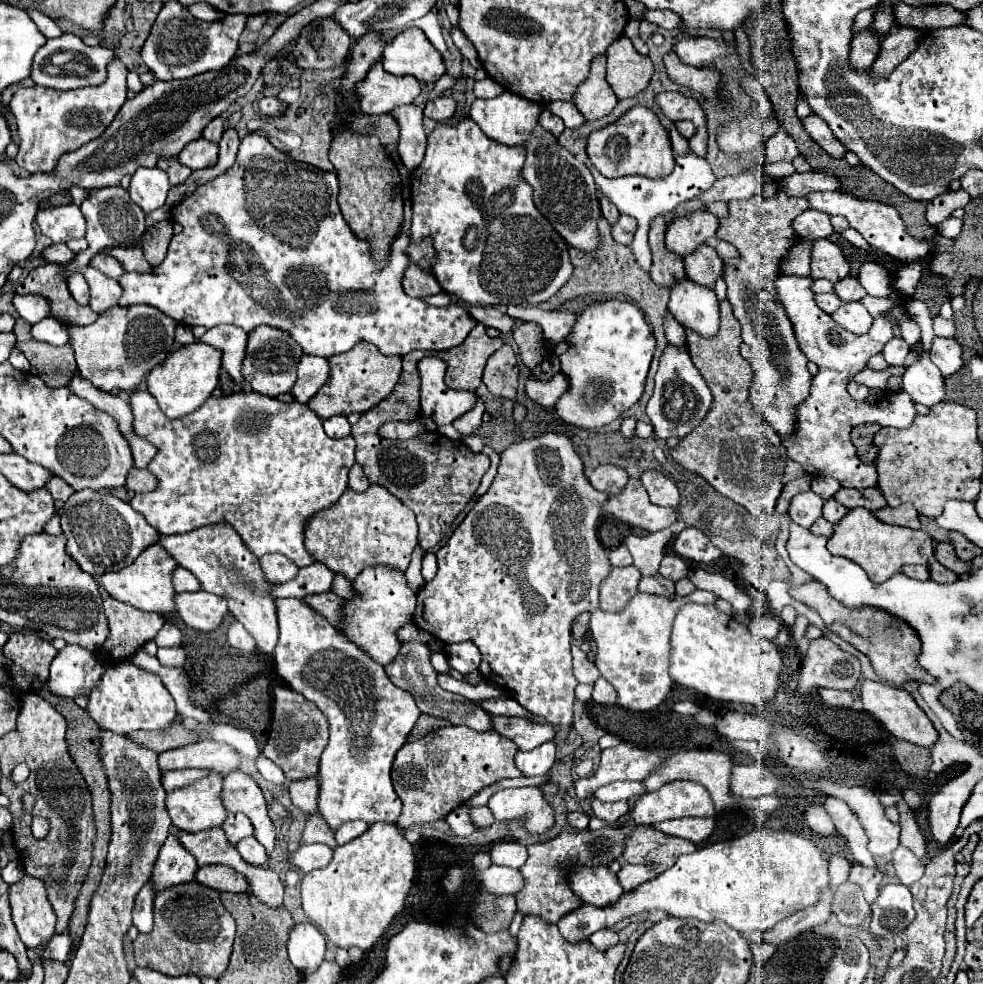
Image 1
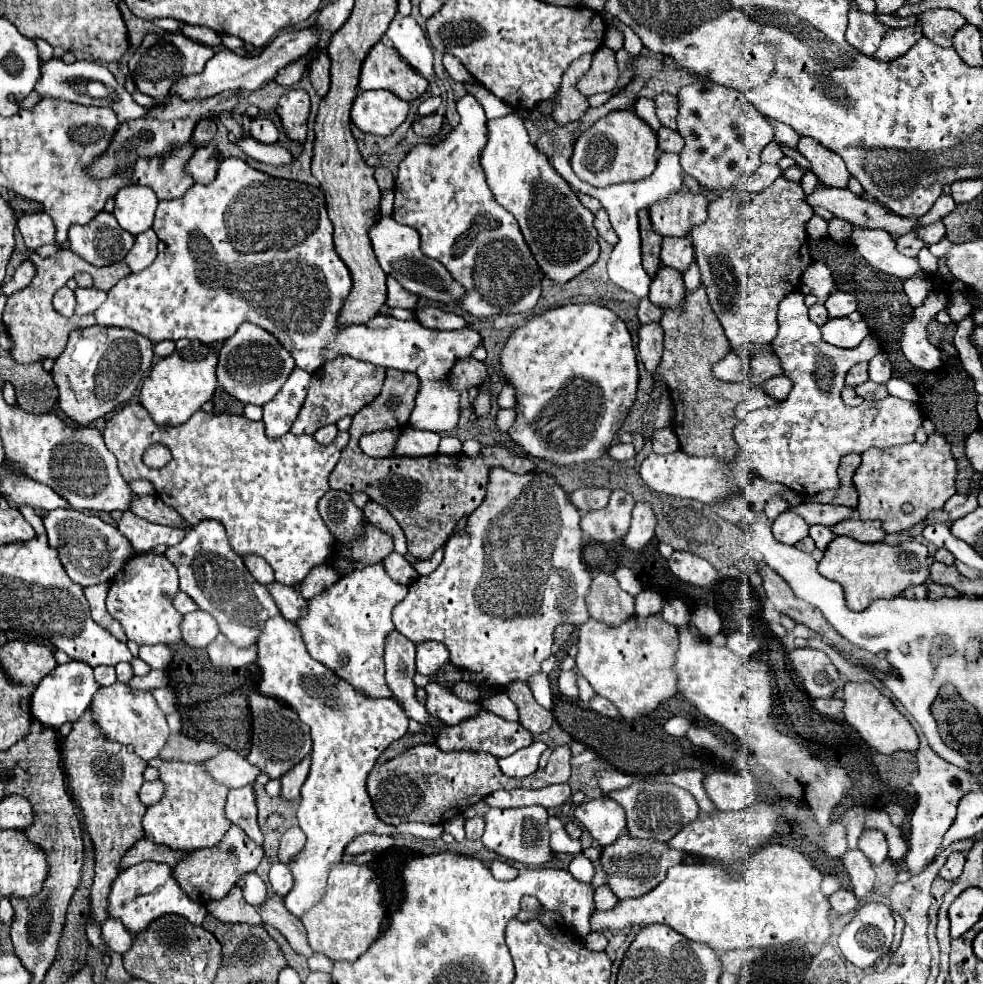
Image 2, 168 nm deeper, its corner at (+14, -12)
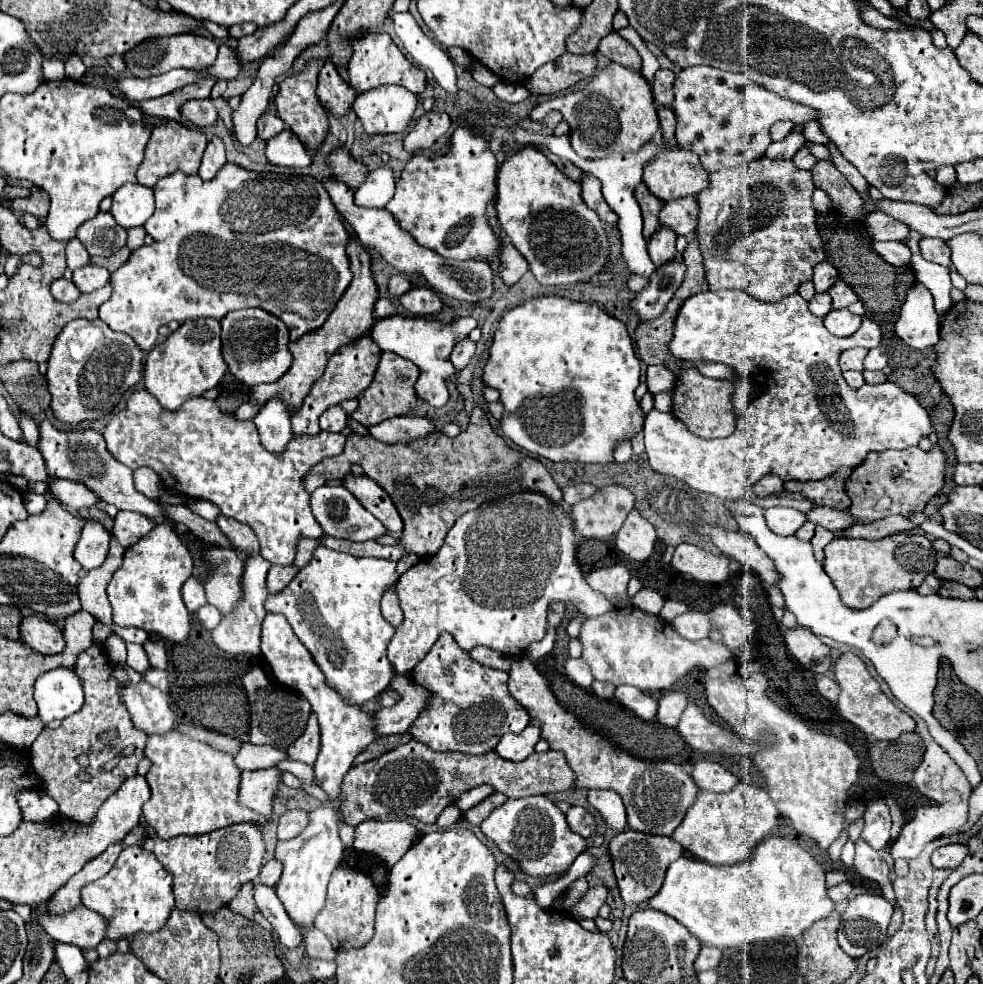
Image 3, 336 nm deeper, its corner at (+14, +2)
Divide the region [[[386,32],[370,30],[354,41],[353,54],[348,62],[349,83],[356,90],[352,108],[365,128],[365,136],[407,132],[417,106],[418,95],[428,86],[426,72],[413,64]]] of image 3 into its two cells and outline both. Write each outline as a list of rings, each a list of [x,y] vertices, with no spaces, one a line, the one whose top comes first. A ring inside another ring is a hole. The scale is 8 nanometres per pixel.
[[[378,29],[370,30],[370,32],[363,33],[361,38],[354,41],[353,54],[348,66],[346,66],[349,73],[348,84],[356,90],[356,93],[386,84],[395,84],[410,90],[414,95],[420,95],[426,91],[425,88],[428,86],[426,72],[422,67],[413,63],[406,53],[396,46],[389,34]]]
[[[395,84],[357,93],[352,108],[365,128],[365,136],[407,132],[418,95]]]

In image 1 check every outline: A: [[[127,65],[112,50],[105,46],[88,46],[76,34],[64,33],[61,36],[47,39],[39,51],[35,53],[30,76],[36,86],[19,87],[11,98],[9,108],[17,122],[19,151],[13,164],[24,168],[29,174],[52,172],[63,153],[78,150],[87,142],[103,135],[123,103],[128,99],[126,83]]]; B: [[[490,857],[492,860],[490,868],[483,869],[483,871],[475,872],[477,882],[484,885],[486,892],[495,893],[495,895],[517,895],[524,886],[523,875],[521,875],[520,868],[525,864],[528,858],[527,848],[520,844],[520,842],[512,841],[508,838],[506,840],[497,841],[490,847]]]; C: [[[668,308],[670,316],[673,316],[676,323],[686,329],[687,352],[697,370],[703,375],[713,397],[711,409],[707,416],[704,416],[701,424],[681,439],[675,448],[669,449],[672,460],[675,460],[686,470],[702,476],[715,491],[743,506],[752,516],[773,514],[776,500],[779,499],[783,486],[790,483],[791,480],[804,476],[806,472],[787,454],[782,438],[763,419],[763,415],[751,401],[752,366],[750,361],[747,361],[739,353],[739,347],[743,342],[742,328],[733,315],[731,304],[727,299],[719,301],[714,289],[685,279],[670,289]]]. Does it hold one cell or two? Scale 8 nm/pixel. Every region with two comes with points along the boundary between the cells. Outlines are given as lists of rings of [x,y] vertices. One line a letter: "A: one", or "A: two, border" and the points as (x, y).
A: two, border (115, 57), (106, 65), (105, 78), (101, 83), (64, 90), (36, 85)
B: two, border (491, 863), (505, 865), (519, 869)
C: two, border (720, 301), (719, 327), (714, 336), (706, 338), (694, 331), (686, 330)

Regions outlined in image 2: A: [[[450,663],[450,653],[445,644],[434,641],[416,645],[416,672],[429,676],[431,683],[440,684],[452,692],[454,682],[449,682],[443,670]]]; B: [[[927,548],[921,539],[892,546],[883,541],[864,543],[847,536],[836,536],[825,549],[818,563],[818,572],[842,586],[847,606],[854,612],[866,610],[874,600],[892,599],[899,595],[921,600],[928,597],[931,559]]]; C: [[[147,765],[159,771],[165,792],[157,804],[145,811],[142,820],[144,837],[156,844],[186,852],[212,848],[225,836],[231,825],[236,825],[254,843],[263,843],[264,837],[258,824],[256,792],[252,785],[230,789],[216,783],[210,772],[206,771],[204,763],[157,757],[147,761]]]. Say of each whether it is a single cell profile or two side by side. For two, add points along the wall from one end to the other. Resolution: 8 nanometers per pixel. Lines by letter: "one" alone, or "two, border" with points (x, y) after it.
A: one
B: two, border (927, 582), (911, 584), (902, 594)
C: two, border (230, 789), (227, 793), (224, 813), (232, 824)

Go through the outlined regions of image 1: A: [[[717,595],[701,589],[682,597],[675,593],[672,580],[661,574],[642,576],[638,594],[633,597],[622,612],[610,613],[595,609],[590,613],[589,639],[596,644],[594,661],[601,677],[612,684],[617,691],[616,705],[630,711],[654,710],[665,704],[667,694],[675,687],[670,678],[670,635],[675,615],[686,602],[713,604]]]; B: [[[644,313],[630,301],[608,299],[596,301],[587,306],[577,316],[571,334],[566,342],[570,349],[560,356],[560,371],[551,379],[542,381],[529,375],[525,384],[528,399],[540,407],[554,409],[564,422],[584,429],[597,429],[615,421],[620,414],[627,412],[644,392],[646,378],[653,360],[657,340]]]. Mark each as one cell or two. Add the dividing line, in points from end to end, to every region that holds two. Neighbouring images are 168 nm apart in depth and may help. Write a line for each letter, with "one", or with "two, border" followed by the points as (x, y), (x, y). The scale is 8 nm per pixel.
A: two, border (638, 591), (667, 596), (675, 593)
B: two, border (559, 371), (566, 376), (568, 387), (552, 407)

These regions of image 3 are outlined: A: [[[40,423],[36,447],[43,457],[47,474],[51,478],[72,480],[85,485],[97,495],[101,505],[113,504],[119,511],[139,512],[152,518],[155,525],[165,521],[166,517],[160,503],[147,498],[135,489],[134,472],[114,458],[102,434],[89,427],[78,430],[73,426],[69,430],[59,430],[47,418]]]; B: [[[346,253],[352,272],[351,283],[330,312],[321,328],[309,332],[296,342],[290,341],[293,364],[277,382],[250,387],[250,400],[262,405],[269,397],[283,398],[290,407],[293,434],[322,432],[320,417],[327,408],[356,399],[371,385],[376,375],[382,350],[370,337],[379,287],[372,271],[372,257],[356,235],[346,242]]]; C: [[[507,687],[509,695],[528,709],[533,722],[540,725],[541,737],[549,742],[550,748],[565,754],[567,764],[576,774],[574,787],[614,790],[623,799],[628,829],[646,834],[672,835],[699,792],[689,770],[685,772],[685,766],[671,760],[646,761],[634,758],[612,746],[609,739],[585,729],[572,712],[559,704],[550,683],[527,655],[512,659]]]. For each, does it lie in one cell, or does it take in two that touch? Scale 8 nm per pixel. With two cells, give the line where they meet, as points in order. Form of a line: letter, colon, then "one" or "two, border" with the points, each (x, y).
A: one
B: two, border (368, 334), (346, 343), (327, 360), (323, 373), (312, 384), (299, 407), (291, 413)
C: one

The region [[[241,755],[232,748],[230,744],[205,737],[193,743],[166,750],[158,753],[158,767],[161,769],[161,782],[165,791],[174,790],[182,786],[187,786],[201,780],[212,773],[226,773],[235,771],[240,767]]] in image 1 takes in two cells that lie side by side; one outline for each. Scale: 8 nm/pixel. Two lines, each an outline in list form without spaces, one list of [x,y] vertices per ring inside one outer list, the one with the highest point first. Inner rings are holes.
[[[209,737],[158,753],[161,773],[181,769],[209,769],[224,775],[238,769],[240,761],[241,755],[230,744]]]
[[[181,769],[170,770],[170,772],[163,772],[161,782],[165,791],[174,790],[182,786],[187,786],[201,780],[203,777],[212,775],[213,771],[209,769]]]

